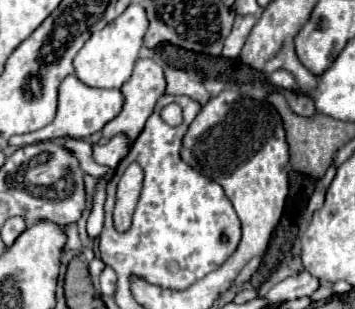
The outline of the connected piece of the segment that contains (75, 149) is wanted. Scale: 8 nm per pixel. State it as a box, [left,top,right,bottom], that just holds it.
[63,139,113,179]

